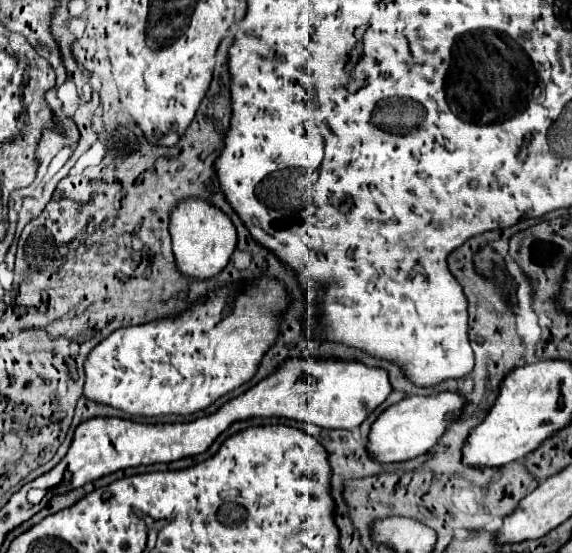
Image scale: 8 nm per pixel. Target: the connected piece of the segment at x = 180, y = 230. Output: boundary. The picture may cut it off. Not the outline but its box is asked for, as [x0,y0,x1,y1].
[171,198,237,280]

